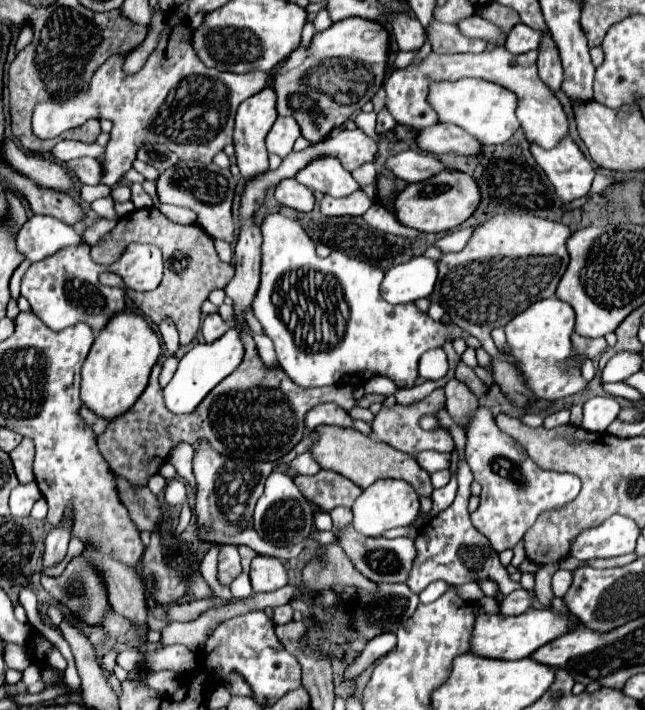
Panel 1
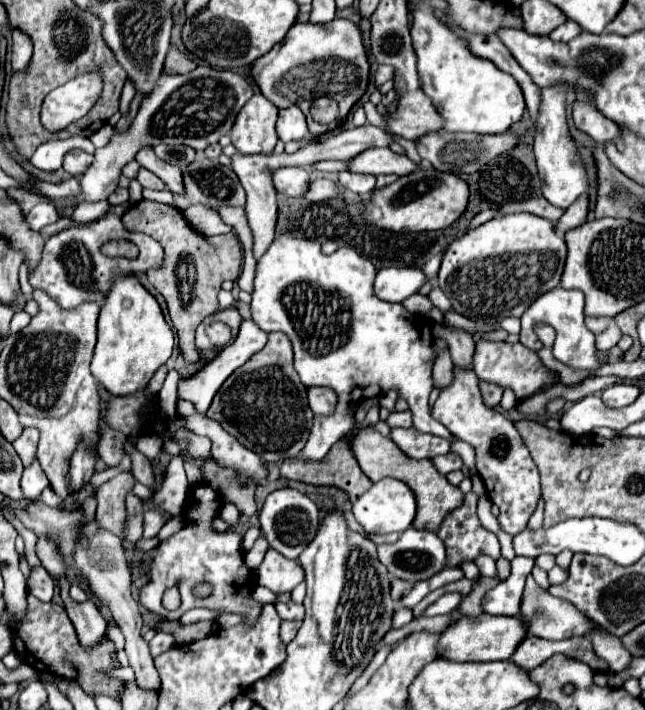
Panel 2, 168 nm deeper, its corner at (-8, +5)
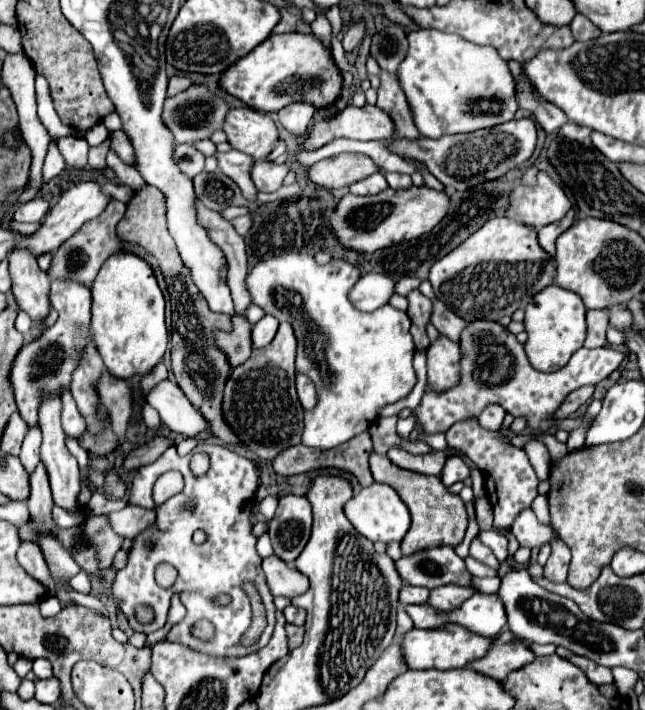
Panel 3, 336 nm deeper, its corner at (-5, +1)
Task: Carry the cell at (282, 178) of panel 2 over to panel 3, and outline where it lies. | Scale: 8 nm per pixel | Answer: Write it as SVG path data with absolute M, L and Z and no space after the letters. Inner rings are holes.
M256 161L252 167L252 181L258 191L272 193L282 187L282 181L288 173L288 165L276 165L272 161Z

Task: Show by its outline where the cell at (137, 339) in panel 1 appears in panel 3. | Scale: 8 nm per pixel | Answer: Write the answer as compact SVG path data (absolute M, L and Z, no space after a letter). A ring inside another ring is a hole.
M118 253L106 259L94 285L92 285L92 335L94 345L108 369L116 379L130 381L134 375L146 375L166 353L168 331L164 323L164 297L154 279L152 267L132 253Z

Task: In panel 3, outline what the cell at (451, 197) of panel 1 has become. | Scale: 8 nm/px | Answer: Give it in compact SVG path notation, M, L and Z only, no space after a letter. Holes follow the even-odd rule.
M426 185L408 187L408 189L384 189L382 193L358 197L348 193L334 211L332 229L342 245L372 253L376 249L384 249L402 241L416 239L428 233L434 225L442 221L446 211L450 209L450 197L446 191L436 191Z

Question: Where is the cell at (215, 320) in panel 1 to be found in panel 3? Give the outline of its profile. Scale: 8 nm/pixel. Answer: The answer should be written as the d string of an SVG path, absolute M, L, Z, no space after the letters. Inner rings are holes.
M234 315L232 317L232 329L230 331L222 331L216 337L218 349L222 349L222 353L226 353L226 357L228 357L232 367L242 365L252 353L250 327L252 325L246 321L246 317Z

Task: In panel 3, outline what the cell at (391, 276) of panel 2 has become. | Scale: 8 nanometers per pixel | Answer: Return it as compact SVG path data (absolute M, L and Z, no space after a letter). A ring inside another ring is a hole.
M366 273L352 287L350 301L360 311L374 311L390 301L390 297L396 293L394 287L396 287L396 281L390 277L380 273Z

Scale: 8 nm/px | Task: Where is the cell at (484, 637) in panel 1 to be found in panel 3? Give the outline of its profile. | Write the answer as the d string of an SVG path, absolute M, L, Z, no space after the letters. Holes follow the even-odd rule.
M442 625L442 629L412 629L402 639L404 659L410 669L456 669L468 667L472 661L486 657L494 639L486 641L486 637L474 637L474 633L466 633L462 625Z

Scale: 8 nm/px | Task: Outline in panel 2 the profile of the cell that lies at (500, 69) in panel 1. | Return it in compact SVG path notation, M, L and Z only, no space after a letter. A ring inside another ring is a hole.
M567 21L565 25L557 27L549 37L551 37L553 41L555 41L555 39L557 39L557 41L571 41L571 39L577 37L581 31L583 31L583 29L581 29L575 21Z

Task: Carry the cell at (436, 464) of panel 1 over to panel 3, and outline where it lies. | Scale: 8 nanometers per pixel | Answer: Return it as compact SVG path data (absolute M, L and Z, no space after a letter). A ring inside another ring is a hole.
M448 457L448 461L446 461L440 477L442 477L442 483L446 487L450 487L456 481L466 481L468 479L468 473L470 473L468 471L468 465L460 457Z

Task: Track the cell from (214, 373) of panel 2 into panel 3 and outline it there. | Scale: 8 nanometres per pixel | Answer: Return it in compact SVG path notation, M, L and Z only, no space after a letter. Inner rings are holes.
M264 315L258 323L252 325L252 349L262 349L270 345L278 331L278 321L272 315Z

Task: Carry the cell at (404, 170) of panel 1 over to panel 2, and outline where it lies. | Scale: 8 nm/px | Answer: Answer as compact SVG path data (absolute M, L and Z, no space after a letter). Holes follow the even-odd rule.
M371 147L349 159L347 171L351 173L371 173L371 175L381 175L381 173L395 173L395 175L407 175L415 171L415 165L409 157L397 155L391 149L383 147Z

